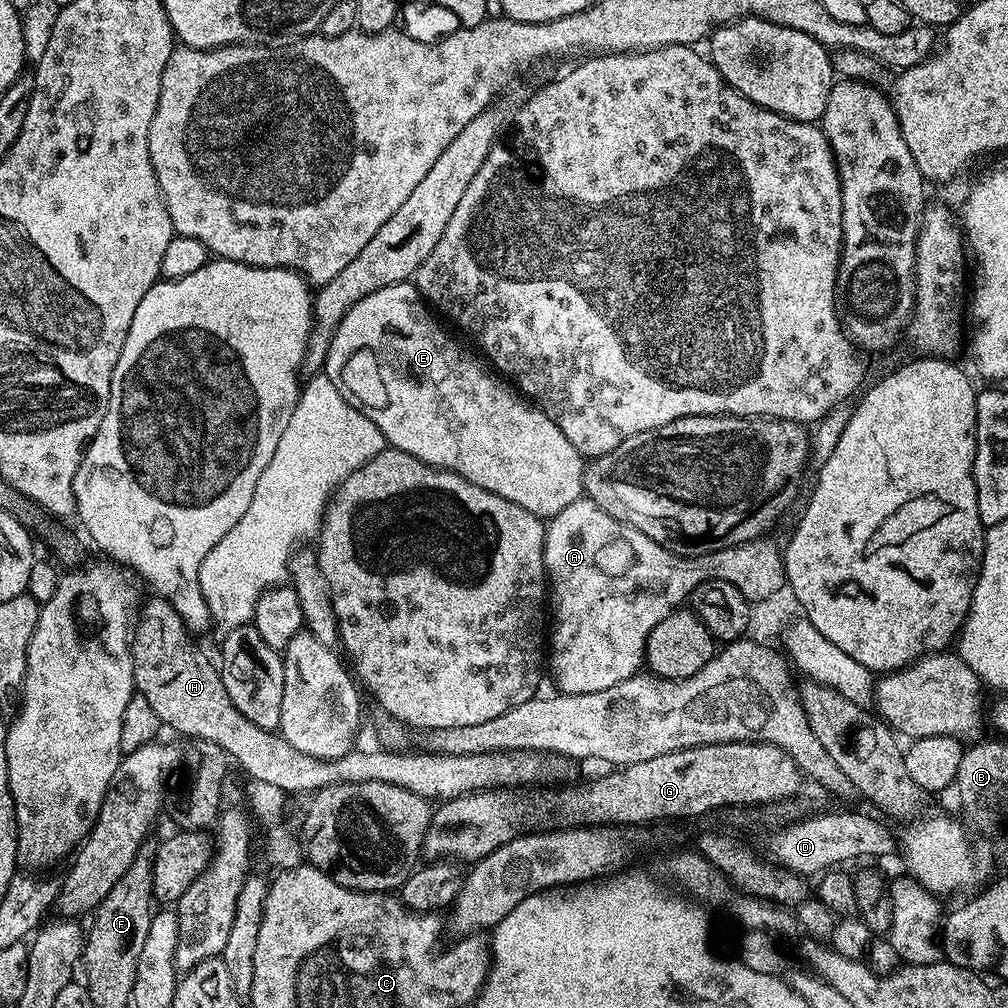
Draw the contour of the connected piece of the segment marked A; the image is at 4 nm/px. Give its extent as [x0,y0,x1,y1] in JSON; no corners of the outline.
[544,498,787,695]

